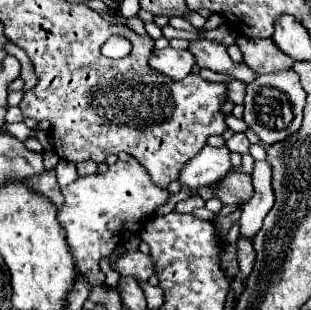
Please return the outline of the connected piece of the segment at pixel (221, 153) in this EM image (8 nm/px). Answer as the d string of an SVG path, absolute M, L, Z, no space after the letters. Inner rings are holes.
M204 147L194 159L186 163L180 173L182 187L202 187L224 177L232 169L228 147Z

